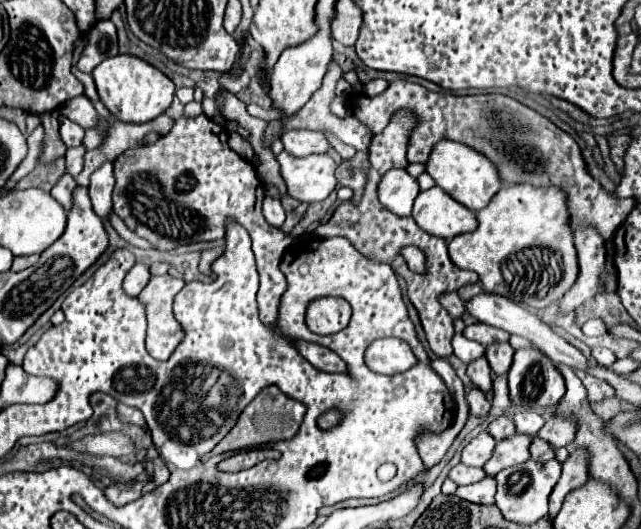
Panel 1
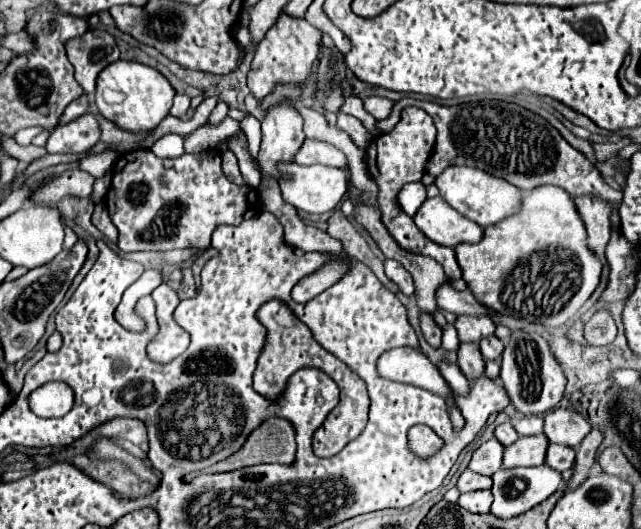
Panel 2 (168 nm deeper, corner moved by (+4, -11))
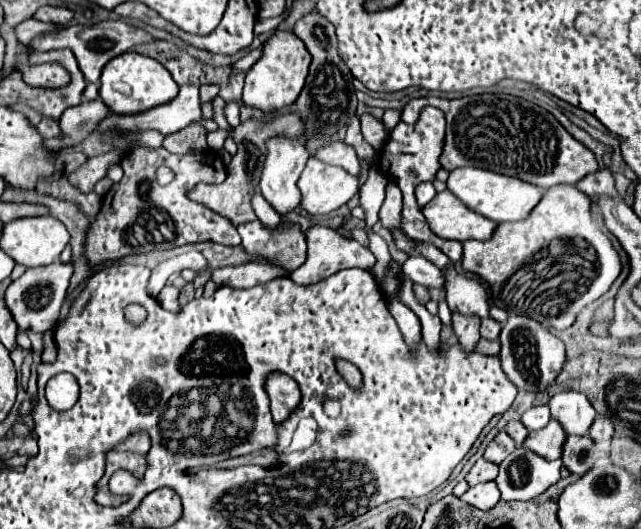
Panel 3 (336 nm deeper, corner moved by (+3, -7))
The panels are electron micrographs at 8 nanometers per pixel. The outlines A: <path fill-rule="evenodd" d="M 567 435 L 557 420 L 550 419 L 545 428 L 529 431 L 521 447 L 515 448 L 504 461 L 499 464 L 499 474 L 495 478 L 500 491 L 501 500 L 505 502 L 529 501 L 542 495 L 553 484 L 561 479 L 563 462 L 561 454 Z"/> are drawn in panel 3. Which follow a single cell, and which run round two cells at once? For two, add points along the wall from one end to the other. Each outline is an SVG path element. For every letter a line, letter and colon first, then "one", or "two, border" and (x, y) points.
A: two, border (521, 447), (529, 449), (549, 460), (560, 459)

